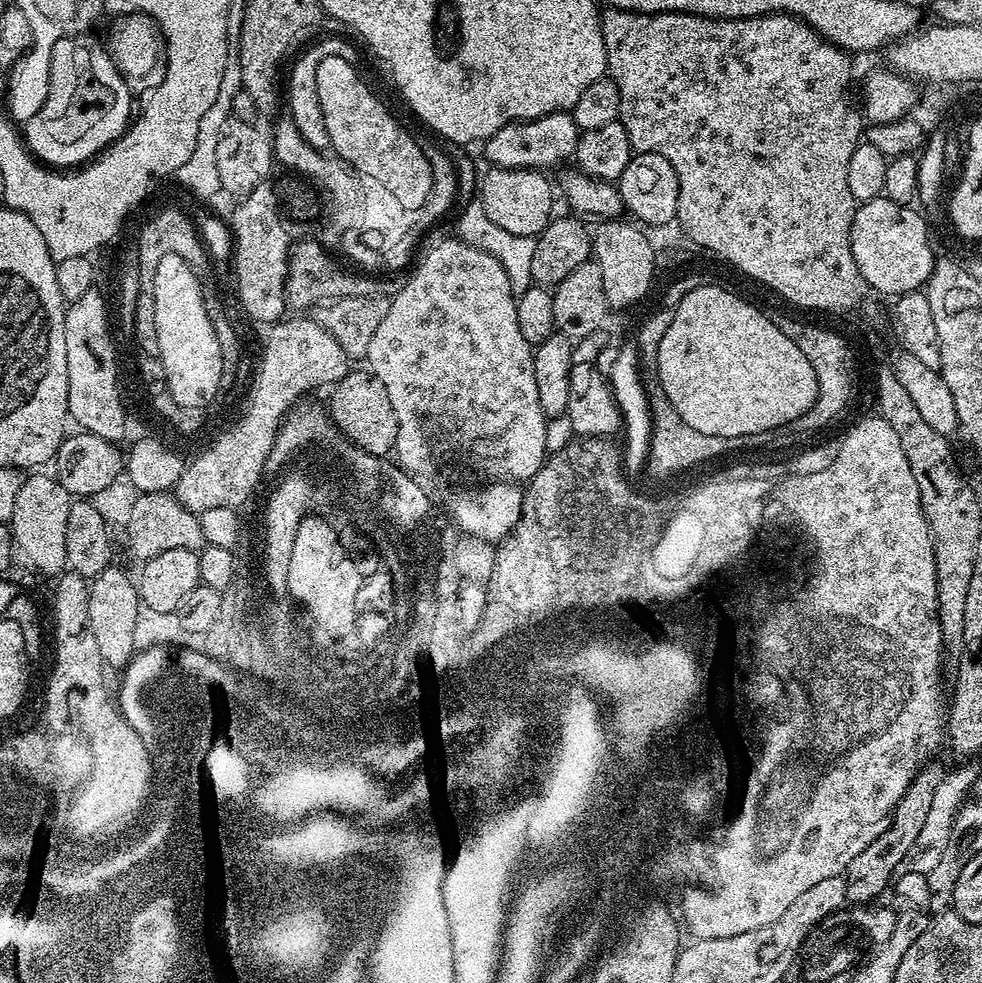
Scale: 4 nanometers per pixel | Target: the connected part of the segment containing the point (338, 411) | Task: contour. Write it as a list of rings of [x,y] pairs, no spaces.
[[[349,371],[340,379],[340,383],[331,389],[332,418],[331,423],[340,427],[345,441],[356,443],[355,447],[368,451],[372,455],[385,456],[395,449],[398,422],[394,418],[394,406],[390,406],[390,394],[386,394],[386,386],[378,382],[371,371]]]

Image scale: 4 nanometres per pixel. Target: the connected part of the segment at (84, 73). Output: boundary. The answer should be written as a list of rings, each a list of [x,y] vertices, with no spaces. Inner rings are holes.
[[[89,33],[64,37],[54,44],[51,52],[49,92],[42,108],[23,127],[25,145],[41,163],[54,168],[72,168],[99,155],[127,131],[132,113],[132,91],[120,72],[109,49]]]

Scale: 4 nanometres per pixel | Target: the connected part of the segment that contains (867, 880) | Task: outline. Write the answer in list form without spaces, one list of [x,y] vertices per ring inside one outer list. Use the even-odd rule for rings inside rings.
[[[927,766],[921,767],[915,776],[908,781],[908,789],[904,791],[894,811],[891,813],[892,828],[885,830],[881,836],[876,836],[852,861],[847,861],[848,869],[843,869],[842,879],[844,882],[844,899],[849,905],[864,906],[875,896],[880,896],[884,892],[884,887],[893,883],[897,875],[899,864],[903,862],[904,855],[908,851],[913,851],[917,843],[917,836],[922,830],[922,824],[926,821],[927,811],[930,810],[930,802],[933,801],[934,790],[940,782],[941,773],[935,772]]]

